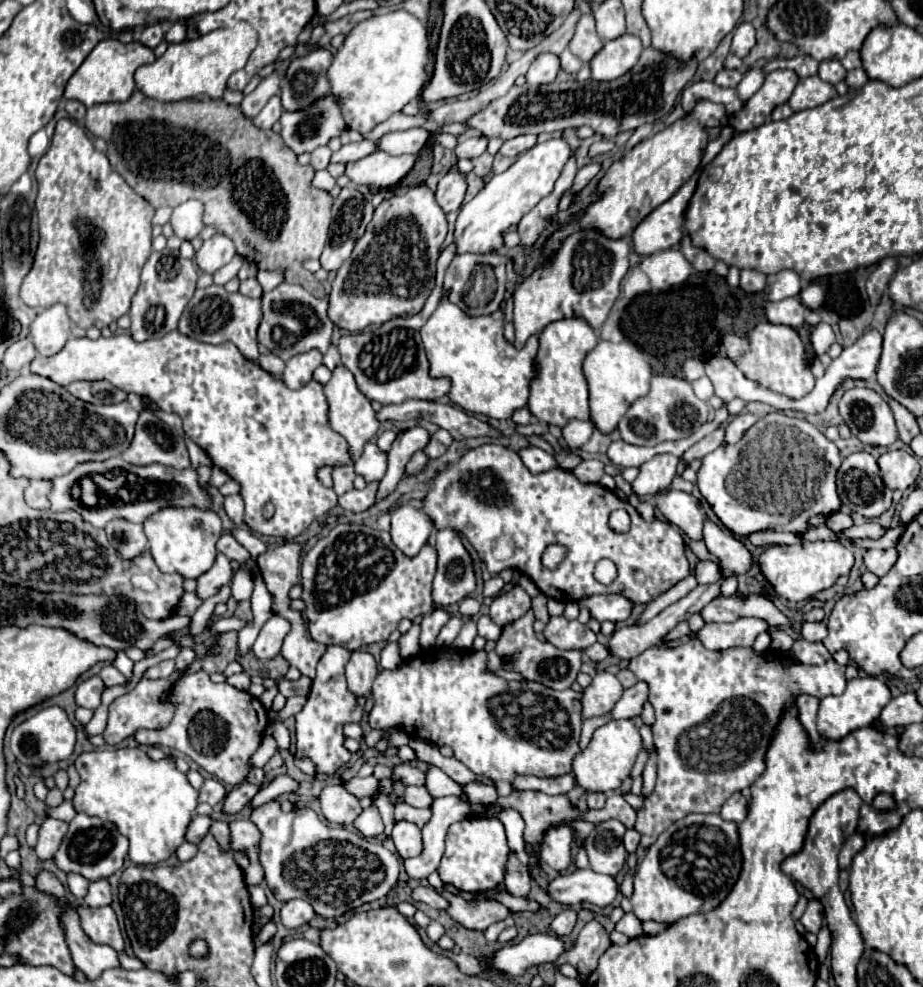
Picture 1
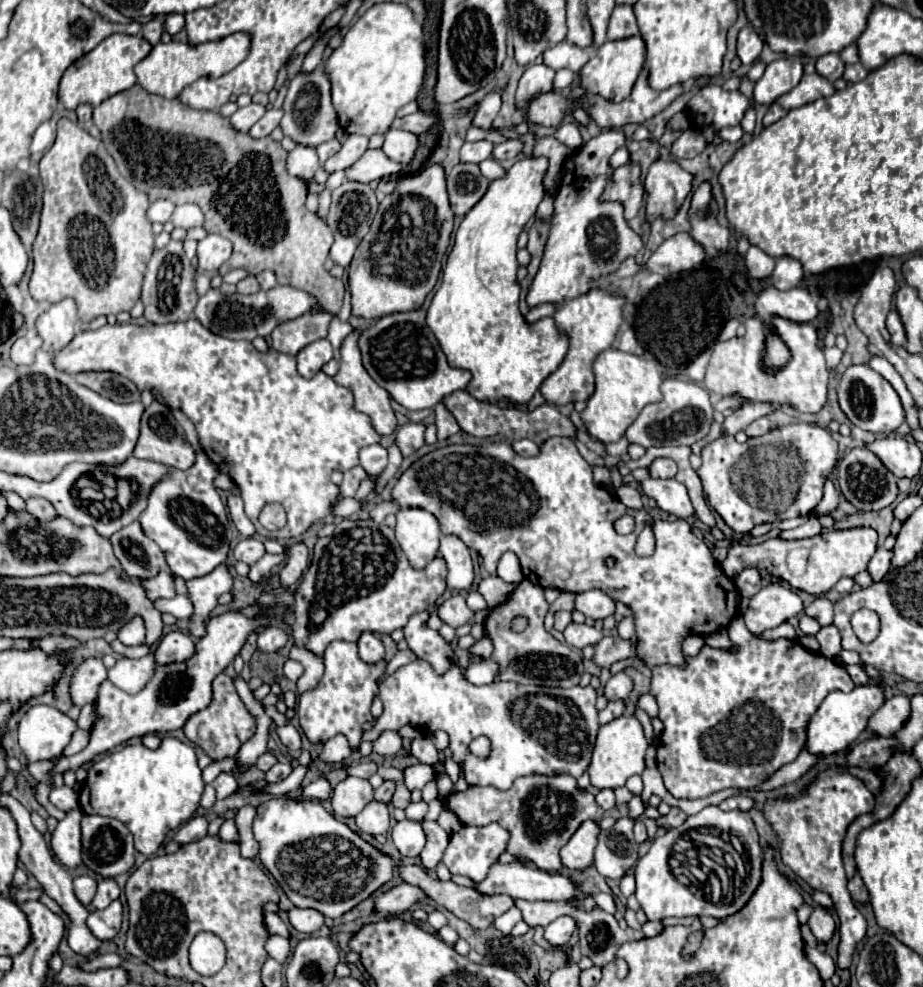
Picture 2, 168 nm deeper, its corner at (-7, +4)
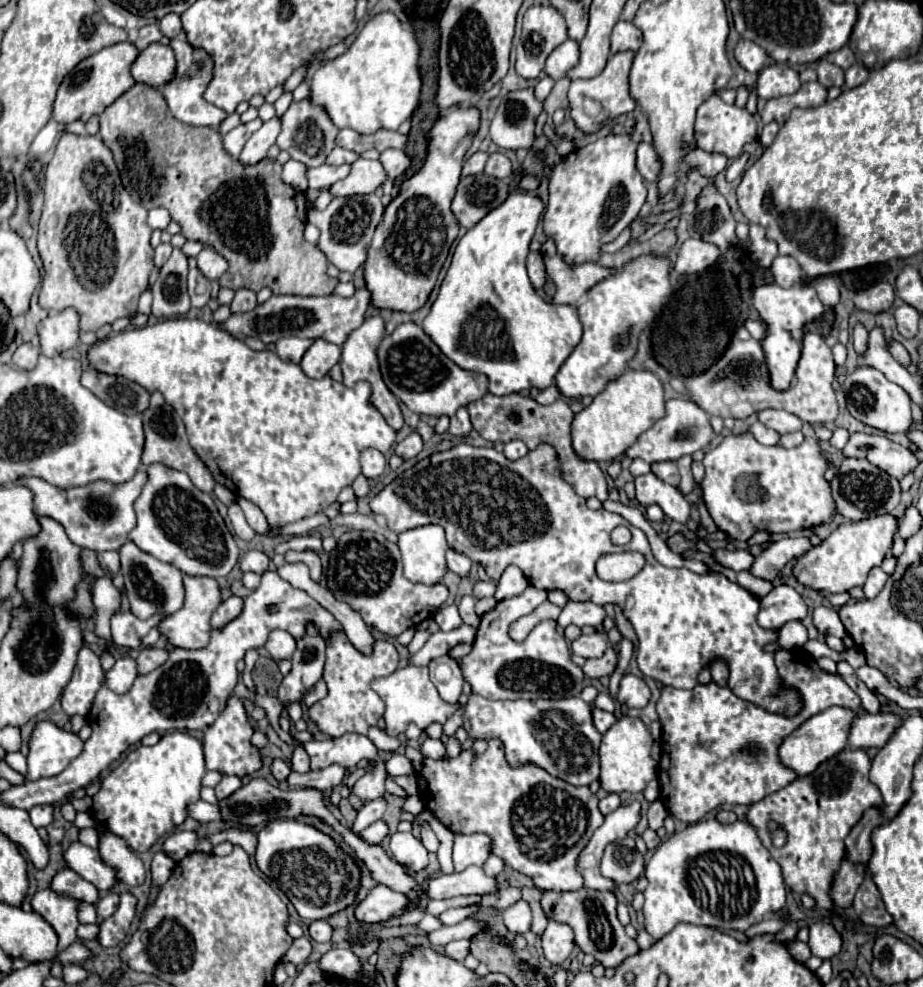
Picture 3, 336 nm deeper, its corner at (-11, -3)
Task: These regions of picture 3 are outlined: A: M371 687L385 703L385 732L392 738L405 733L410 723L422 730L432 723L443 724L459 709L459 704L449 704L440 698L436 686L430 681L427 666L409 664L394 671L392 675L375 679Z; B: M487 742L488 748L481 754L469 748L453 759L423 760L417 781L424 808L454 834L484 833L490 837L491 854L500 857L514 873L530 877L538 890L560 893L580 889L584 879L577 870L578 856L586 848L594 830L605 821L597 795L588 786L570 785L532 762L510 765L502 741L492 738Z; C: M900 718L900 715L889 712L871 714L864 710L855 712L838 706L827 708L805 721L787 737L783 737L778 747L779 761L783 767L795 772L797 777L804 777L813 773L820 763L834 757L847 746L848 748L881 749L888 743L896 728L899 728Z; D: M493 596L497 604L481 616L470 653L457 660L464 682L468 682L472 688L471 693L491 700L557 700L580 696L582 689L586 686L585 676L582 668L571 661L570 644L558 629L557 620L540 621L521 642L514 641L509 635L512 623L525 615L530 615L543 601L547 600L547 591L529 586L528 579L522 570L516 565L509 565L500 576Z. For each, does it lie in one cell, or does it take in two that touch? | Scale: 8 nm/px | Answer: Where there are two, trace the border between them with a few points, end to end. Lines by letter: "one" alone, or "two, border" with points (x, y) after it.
A: one
B: one
C: two, border (857, 712), (849, 725), (846, 738), (847, 745)
D: two, border (529, 586), (518, 594), (503, 598), (497, 602)

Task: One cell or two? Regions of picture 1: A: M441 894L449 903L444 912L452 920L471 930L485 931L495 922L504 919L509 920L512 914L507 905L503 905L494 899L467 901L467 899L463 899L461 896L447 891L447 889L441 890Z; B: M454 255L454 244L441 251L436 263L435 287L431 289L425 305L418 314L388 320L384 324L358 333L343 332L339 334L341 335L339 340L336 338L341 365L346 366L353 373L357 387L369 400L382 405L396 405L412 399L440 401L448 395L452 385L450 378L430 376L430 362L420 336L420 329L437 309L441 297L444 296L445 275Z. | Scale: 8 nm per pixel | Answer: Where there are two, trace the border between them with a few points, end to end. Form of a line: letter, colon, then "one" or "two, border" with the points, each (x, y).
A: one
B: one

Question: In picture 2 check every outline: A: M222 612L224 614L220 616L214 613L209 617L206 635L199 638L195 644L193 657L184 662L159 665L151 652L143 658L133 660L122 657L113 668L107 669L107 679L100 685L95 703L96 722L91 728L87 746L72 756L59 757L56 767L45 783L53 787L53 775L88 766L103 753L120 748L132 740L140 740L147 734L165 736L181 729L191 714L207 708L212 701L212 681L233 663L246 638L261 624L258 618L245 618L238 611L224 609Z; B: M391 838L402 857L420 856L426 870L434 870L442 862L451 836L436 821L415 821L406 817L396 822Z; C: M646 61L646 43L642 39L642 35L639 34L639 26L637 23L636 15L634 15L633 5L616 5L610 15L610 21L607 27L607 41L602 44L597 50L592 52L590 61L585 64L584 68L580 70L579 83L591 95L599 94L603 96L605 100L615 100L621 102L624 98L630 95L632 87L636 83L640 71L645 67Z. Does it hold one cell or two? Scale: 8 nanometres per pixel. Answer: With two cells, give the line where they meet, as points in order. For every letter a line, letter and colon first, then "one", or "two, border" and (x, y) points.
A: two, border (159, 665), (151, 678), (138, 691), (132, 694), (119, 689), (106, 679)
B: two, border (423, 821), (421, 827), (426, 841), (419, 855)
C: two, border (638, 34), (622, 37), (607, 41)

